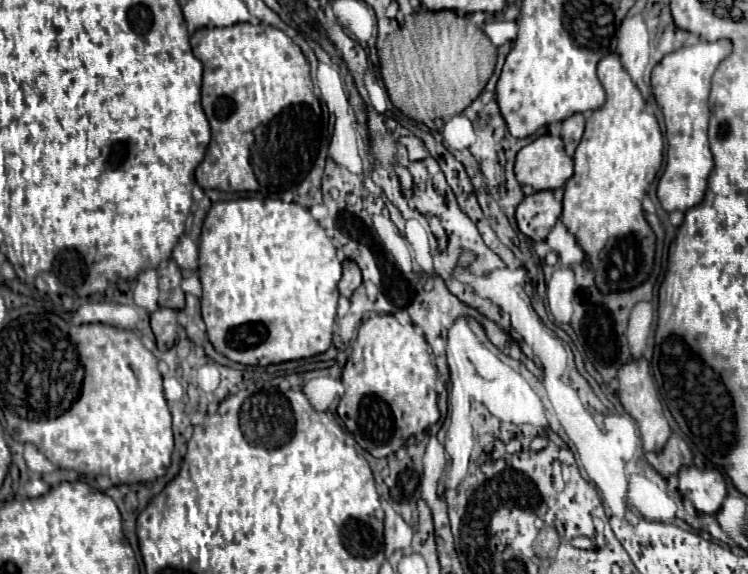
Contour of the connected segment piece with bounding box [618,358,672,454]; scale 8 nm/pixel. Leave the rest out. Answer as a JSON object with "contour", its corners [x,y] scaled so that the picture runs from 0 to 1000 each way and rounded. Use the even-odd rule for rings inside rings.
{"contour":[[[861,624],[856,627],[842,627],[840,634],[834,634],[829,641],[829,652],[826,652],[826,693],[834,707],[834,714],[853,735],[853,746],[856,746],[856,760],[858,760],[858,774],[861,774],[861,787],[885,787],[888,774],[893,770],[896,763],[896,742],[888,728],[888,718],[885,718],[885,704],[880,697],[880,676],[877,676],[877,666],[869,652],[869,638]]]}

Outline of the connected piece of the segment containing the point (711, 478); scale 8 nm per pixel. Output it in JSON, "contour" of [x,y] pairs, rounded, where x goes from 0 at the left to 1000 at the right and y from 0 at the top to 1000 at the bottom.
{"contour":[[[928,812],[909,819],[906,850],[914,868],[939,895],[957,895],[971,868],[971,843],[960,819],[933,819]]]}

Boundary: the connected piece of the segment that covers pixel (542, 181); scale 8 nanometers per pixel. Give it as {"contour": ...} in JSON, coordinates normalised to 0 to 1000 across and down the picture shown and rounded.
{"contour":[[[727,233],[722,240],[717,240],[714,247],[709,247],[706,254],[701,254],[693,272],[690,272],[690,310],[693,317],[701,324],[711,324],[714,334],[722,331],[743,331],[751,328],[767,303],[767,282],[765,275],[754,265],[754,251],[749,244],[749,237],[738,237],[738,233]]]}

